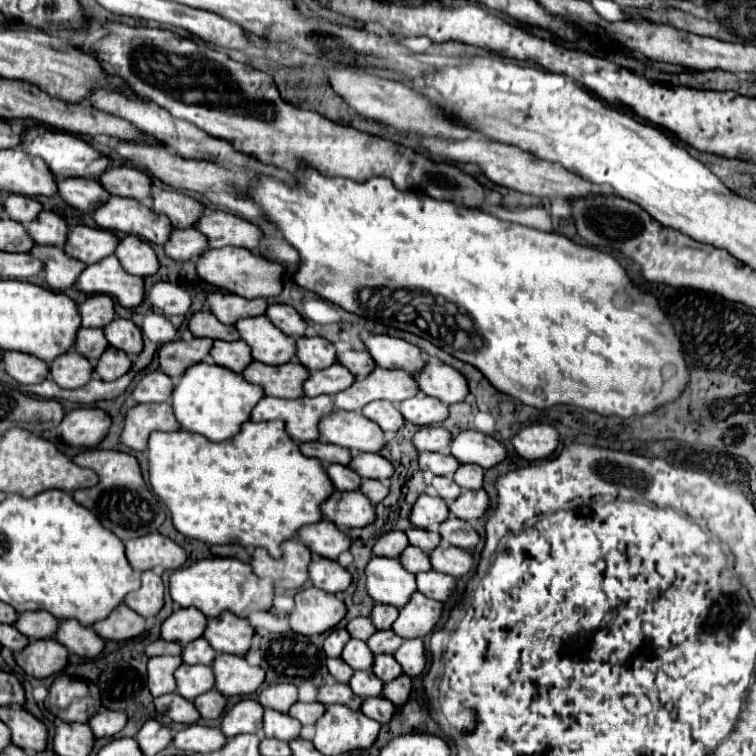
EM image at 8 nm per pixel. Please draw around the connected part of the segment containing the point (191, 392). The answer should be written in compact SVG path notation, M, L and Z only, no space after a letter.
M198 362L182 374L182 380L172 390L170 404L182 430L202 434L212 442L222 442L232 438L238 428L250 420L250 410L262 396L262 388L246 382L240 374L234 374L218 364Z

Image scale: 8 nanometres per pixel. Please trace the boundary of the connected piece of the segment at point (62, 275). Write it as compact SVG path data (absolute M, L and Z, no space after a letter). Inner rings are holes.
M34 244L28 252L30 256L38 256L38 260L42 260L44 264L44 278L48 282L48 286L52 290L66 290L72 288L76 284L78 274L84 270L84 264L78 260L72 260L64 254L62 248L58 246L42 246L42 244Z

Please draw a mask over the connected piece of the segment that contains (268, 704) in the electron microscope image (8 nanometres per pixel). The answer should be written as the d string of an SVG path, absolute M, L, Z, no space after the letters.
M270 684L258 696L258 702L264 708L272 708L278 712L288 712L288 708L296 700L298 698L296 698L296 686L294 684Z

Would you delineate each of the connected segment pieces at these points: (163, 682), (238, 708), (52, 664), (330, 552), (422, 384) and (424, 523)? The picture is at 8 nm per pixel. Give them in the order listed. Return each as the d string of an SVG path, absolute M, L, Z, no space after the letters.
M156 656L148 660L148 688L152 696L162 696L176 690L174 670L180 664L180 656Z
M244 698L224 712L220 720L220 730L226 738L232 738L236 734L246 734L246 732L252 732L252 734L260 732L262 714L264 714L264 708L256 700Z
M54 638L32 640L26 648L14 654L16 664L34 678L48 678L64 670L68 662L68 650Z
M320 520L310 526L302 526L296 534L296 538L310 548L312 554L336 560L340 552L350 548L350 538L340 532L334 524L328 520Z
M430 358L424 368L420 368L414 374L414 382L418 384L418 390L424 392L426 396L438 398L444 404L456 404L462 402L468 394L468 384L466 378L454 370L452 366Z
M418 496L418 500L414 502L414 508L410 510L410 522L418 528L434 528L438 524L442 524L448 518L450 510L446 506L446 502L438 496Z

